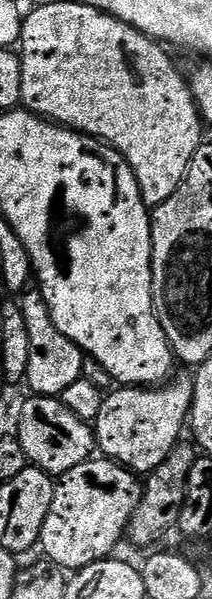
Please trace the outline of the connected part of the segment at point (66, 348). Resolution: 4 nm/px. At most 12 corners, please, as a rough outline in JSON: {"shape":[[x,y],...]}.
{"shape":[[39,288],[18,304],[30,334],[27,388],[60,397],[86,355],[62,331]]}

